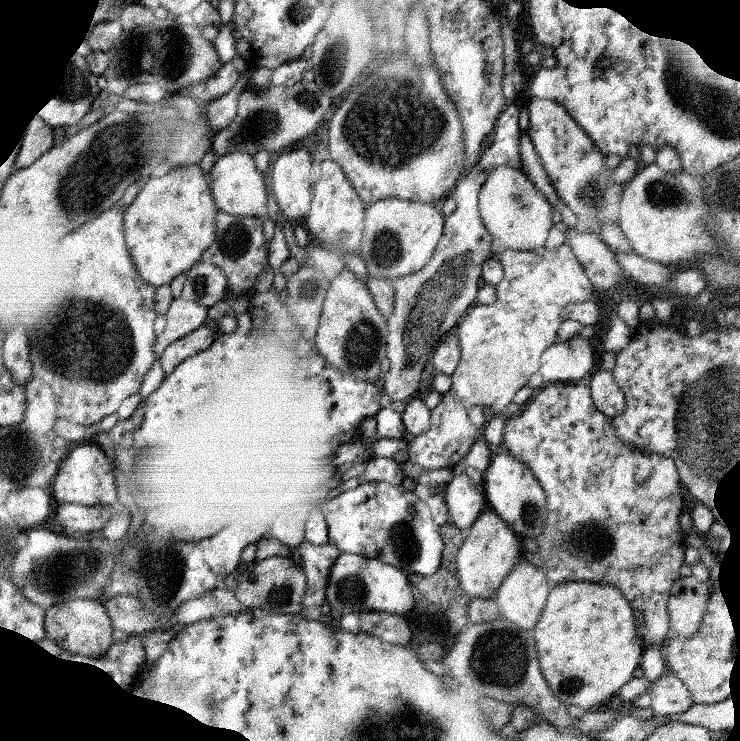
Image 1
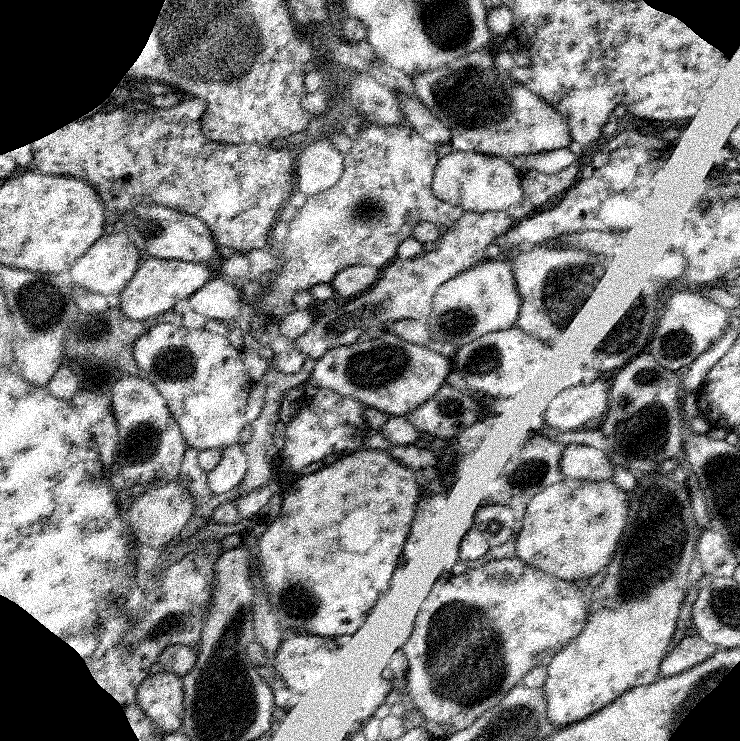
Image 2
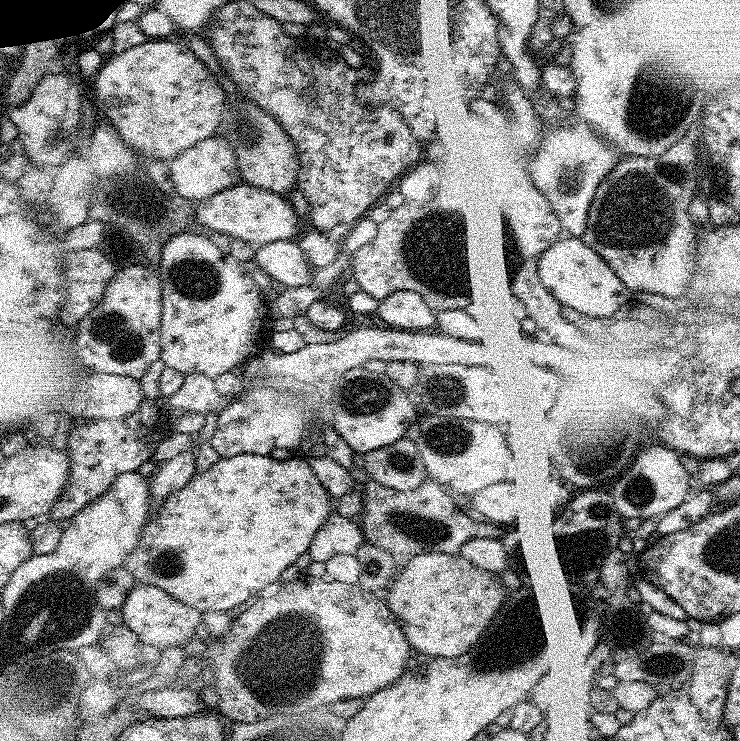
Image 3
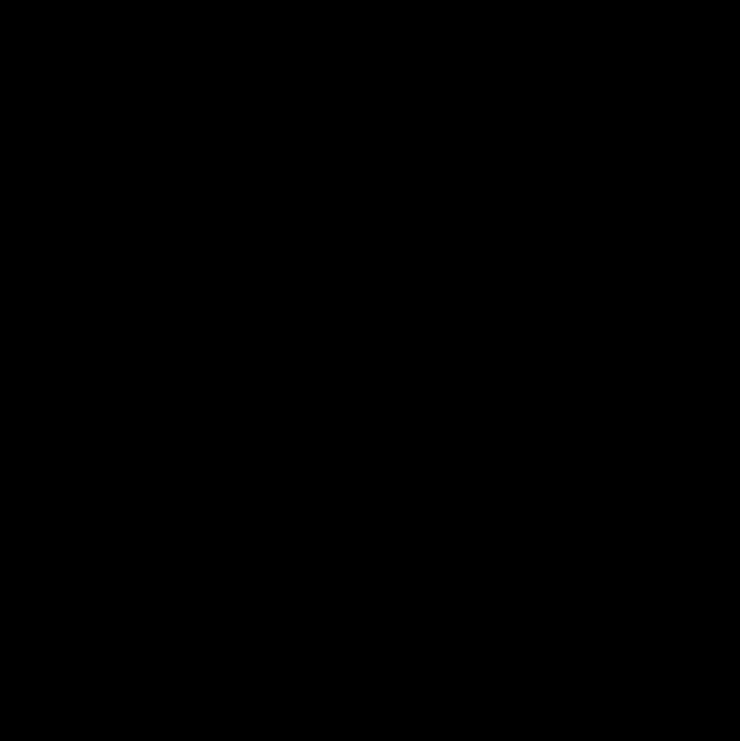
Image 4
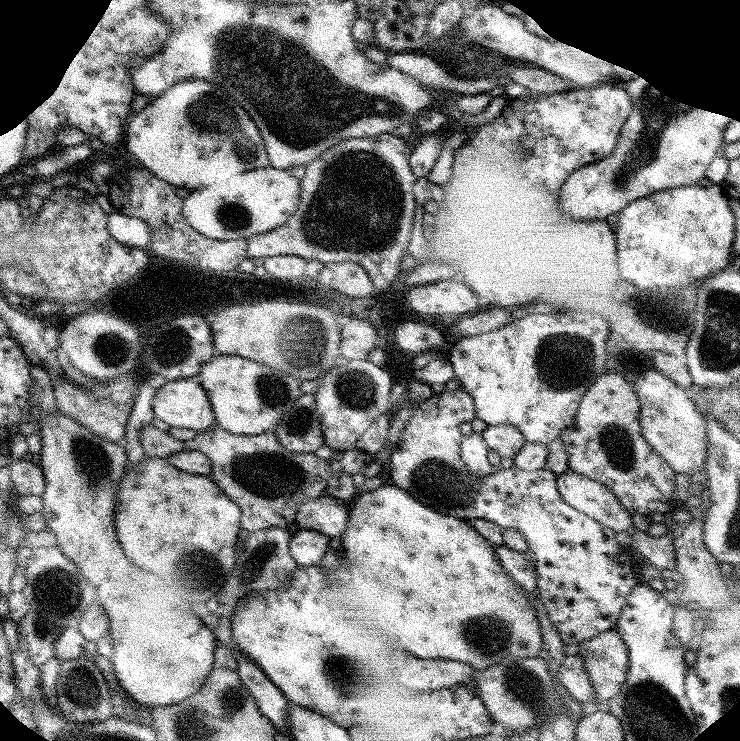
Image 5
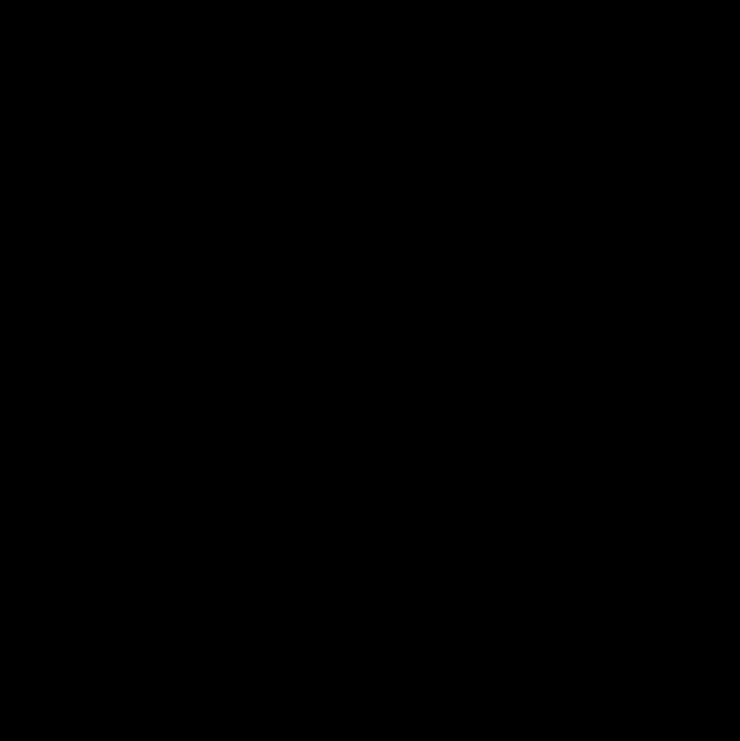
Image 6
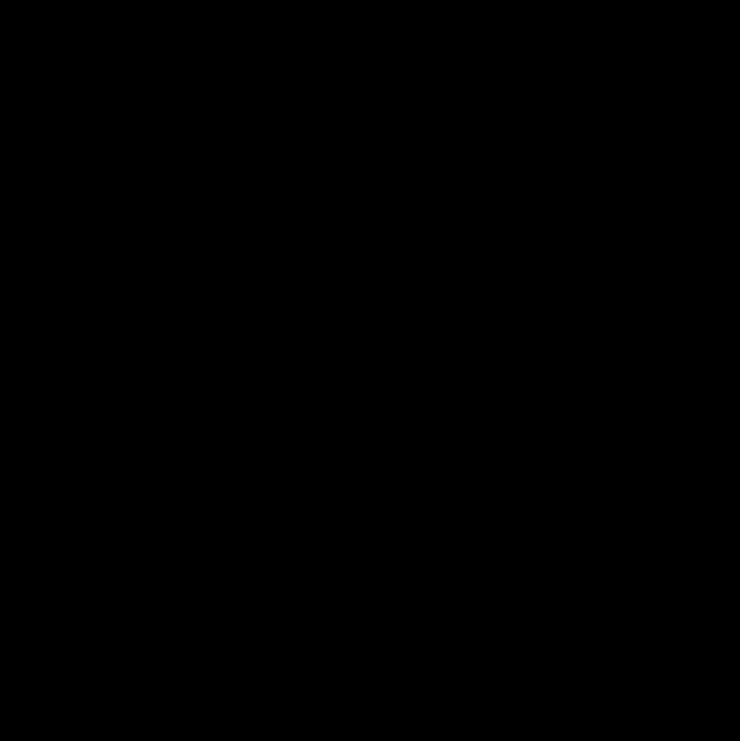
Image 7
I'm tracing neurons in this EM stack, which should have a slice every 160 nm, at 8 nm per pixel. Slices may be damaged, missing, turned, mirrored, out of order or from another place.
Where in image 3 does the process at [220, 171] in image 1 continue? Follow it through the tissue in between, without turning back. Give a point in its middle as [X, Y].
[487, 553]

